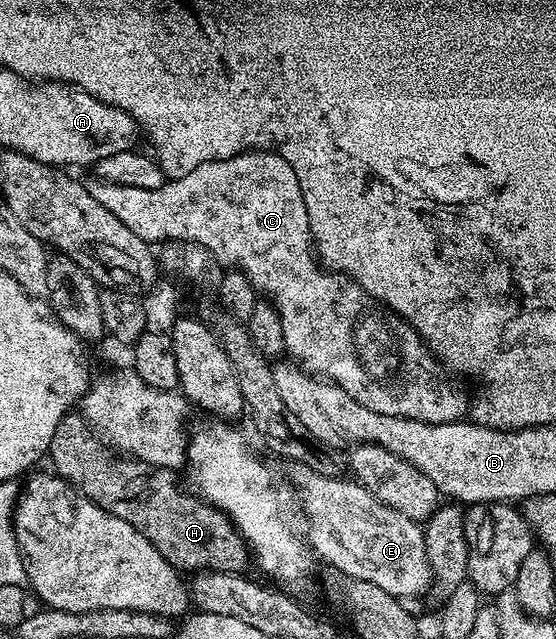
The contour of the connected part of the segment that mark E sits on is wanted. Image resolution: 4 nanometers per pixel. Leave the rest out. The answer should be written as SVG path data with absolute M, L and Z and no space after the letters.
M288 462L286 466L287 479L295 486L299 507L307 518L306 542L316 556L319 554L328 563L328 568L369 581L396 597L428 590L431 566L425 553L423 527L416 520L389 509L389 505L381 505L354 478L322 475L308 463Z

